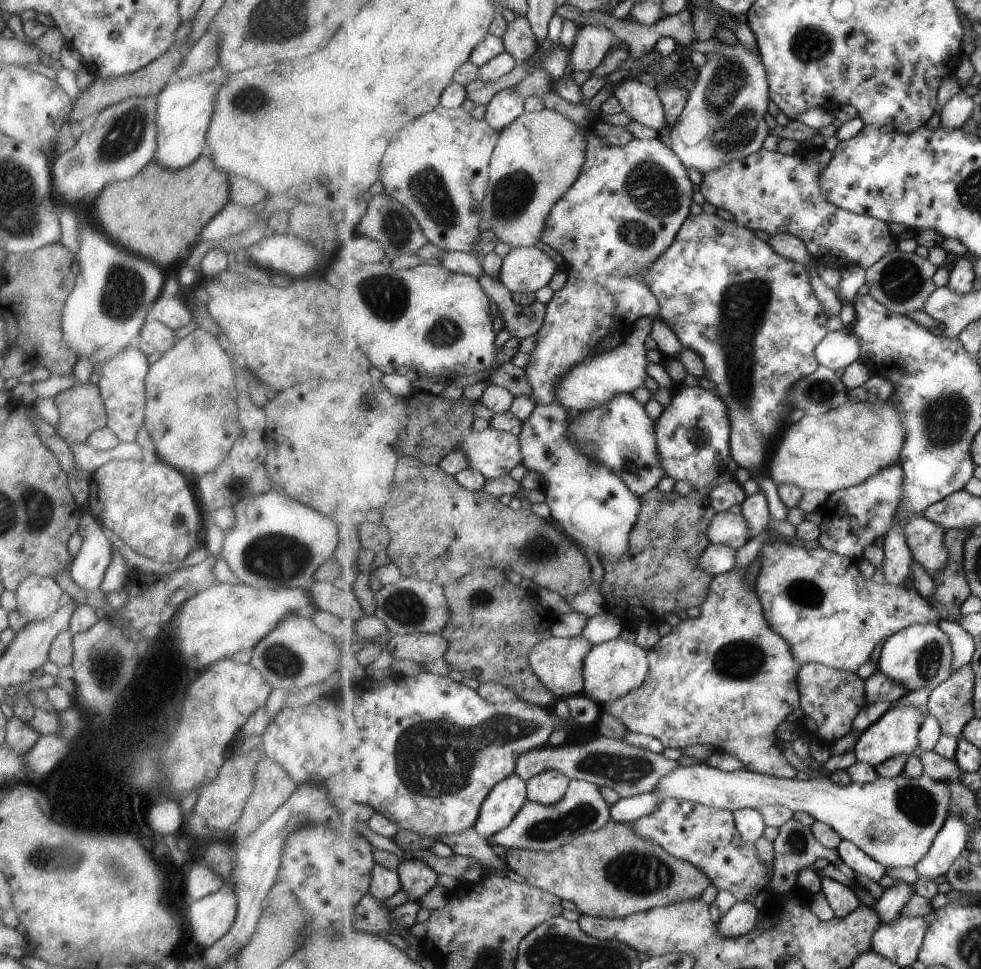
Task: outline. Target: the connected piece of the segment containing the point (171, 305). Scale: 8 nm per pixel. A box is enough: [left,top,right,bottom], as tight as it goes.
[148,297,192,331]

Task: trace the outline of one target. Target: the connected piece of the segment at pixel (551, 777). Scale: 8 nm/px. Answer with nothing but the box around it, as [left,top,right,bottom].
[528,770,571,806]

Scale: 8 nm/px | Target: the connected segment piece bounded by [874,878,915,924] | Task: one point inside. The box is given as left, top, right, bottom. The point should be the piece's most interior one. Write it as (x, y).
(890, 906)

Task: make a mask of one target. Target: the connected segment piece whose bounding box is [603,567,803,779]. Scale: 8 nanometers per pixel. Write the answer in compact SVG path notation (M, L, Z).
M746 568L735 570L735 572L721 573L715 576L710 584L710 591L707 593L706 599L702 602L700 615L698 617L682 617L679 624L672 628L671 632L661 637L658 643L649 650L650 671L647 680L641 688L633 692L628 692L624 697L605 703L603 711L610 712L613 716L617 716L628 728L634 733L641 733L659 739L669 748L685 748L685 746L693 746L694 744L712 744L715 750L727 751L728 753L738 756L745 764L746 768L758 773L773 775L774 777L785 777L794 779L797 776L797 768L791 766L789 756L787 756L786 745L783 739L780 739L780 724L787 722L787 716L795 710L802 708L802 693L798 683L798 674L802 670L802 665L798 663L792 652L790 644L766 620L764 606L760 599L756 584L751 585L745 580Z

